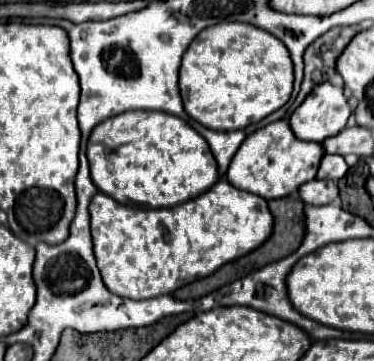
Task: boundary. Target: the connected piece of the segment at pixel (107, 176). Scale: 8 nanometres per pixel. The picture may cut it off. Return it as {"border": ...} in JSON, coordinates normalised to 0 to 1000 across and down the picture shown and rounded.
{"border":[[[342,305],[267,338],[235,382],[230,432],[257,521],[337,571],[471,571],[535,543],[583,493],[556,393],[487,327],[439,310]]]}

